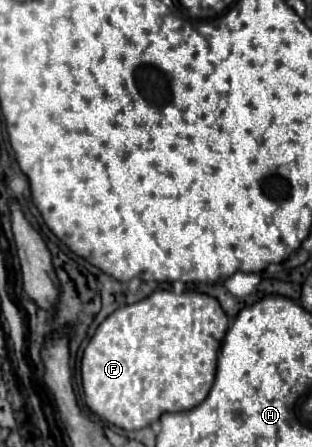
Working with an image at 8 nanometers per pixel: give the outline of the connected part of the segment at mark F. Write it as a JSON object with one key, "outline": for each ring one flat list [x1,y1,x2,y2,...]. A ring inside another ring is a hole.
{"outline":[[156,290,136,304,118,308,98,326,82,356,82,386,88,408,102,420,124,430,142,430,158,422,162,414,192,410,206,400,214,384,216,358,226,330,228,318,218,300,198,292,174,294]]}

